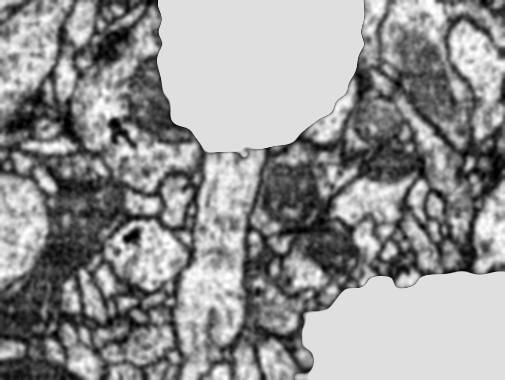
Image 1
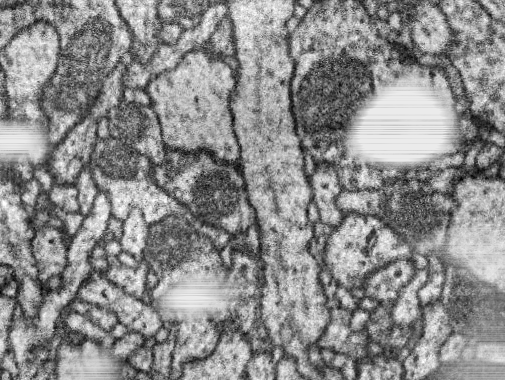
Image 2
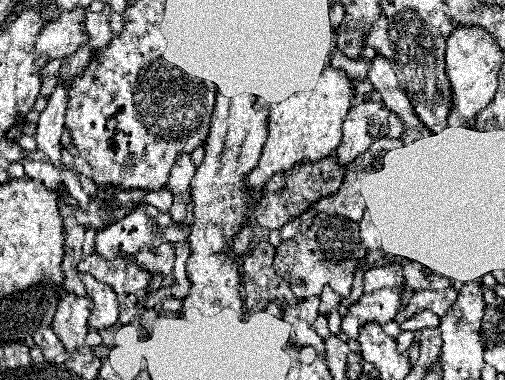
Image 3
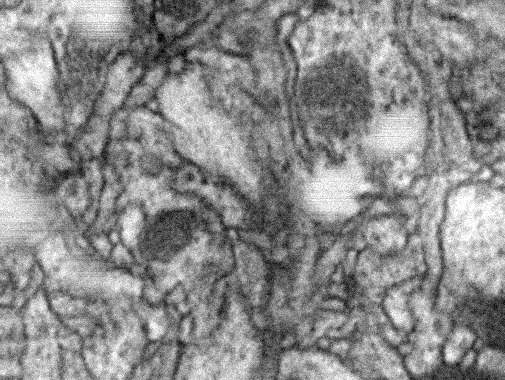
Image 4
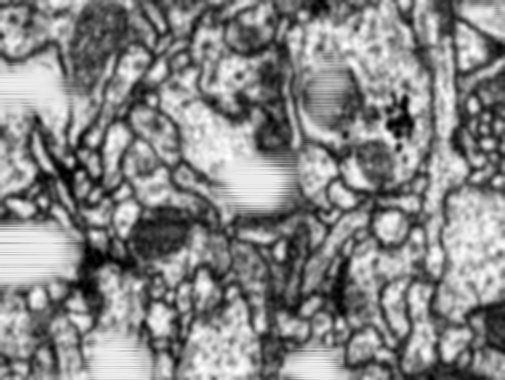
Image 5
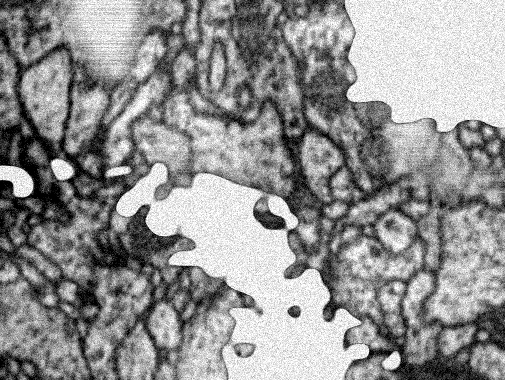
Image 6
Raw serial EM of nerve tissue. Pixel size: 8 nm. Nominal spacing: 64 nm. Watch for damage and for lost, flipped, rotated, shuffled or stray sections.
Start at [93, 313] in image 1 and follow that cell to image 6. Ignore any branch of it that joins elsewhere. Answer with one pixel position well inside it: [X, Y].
[389, 298]

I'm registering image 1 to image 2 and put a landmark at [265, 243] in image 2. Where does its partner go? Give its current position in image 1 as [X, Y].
[239, 243]

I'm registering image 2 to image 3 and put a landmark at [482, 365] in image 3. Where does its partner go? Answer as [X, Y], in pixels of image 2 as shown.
[22, 365]

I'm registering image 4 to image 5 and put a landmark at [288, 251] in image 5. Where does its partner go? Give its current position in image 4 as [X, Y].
[293, 257]

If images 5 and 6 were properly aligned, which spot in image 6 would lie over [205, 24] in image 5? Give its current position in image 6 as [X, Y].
[211, 19]

